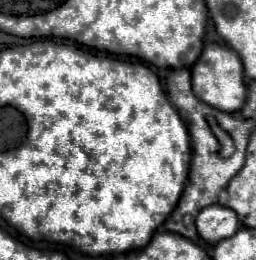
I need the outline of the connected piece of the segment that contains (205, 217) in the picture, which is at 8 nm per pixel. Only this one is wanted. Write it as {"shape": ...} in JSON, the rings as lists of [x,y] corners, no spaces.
{"shape":[[[212,204],[198,214],[196,228],[206,242],[216,244],[228,236],[234,236],[236,230],[240,228],[240,222],[234,210],[220,204]]]}

